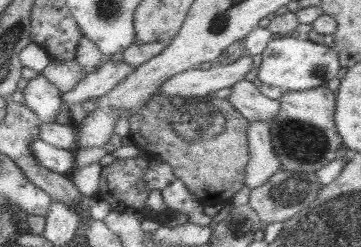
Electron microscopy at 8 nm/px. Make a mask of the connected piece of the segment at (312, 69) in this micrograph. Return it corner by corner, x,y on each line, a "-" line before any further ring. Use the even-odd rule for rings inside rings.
275,36
262,52
256,75
263,84
277,86
284,91
304,91
327,85
337,77
340,65
337,52
329,46
315,43
306,37

